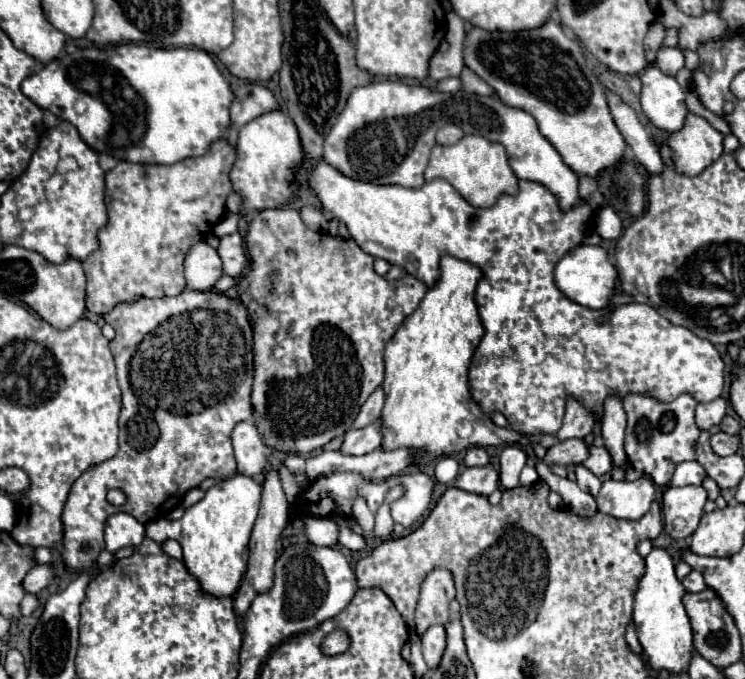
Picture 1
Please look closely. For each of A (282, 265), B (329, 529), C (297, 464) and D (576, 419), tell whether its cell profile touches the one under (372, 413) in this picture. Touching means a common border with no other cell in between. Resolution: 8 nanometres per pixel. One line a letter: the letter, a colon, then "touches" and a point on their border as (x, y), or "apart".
A: touches (363, 404)
B: apart
C: apart
D: apart

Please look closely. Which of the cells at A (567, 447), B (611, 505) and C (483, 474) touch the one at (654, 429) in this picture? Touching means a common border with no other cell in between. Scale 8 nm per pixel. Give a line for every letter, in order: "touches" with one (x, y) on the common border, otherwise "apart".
A: apart
B: touches (650, 479)
C: apart

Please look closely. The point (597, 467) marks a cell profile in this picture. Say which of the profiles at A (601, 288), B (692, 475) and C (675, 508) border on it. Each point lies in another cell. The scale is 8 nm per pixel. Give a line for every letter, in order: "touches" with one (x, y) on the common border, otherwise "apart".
A: apart
B: apart
C: apart

